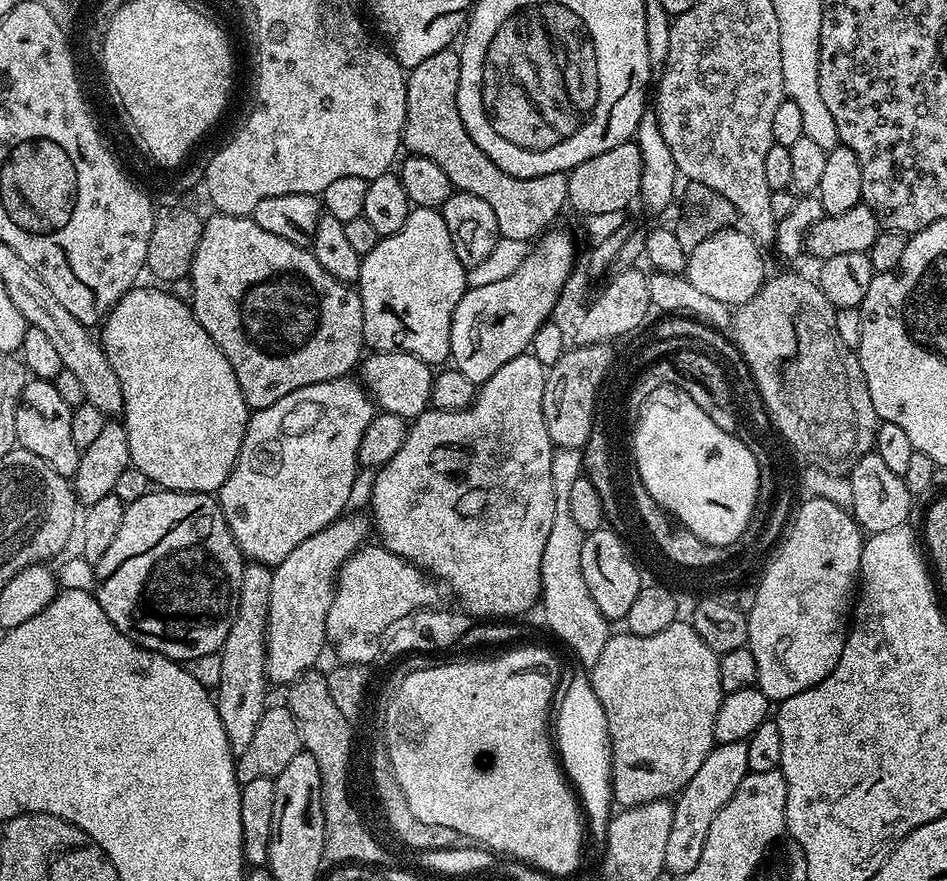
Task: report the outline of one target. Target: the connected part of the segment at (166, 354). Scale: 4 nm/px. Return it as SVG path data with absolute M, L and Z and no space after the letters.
M133 286L112 307L111 312L102 321L102 327L99 329L101 332L98 332L98 339L101 346L104 347L106 358L110 362L110 366L114 366L114 374L118 374L118 382L122 382L122 398L124 399L122 423L128 435L131 467L142 470L142 474L146 474L149 482L169 492L215 493L224 485L226 478L232 472L232 467L236 465L236 459L242 446L244 431L248 425L250 409L247 402L244 401L244 395L238 386L238 378L234 374L234 370L230 366L226 354L222 354L222 350L218 350L214 338L210 338L210 334L206 334L206 330L202 330L202 326L196 320L196 315L193 314L191 307L185 301L179 300L170 290L164 289L163 292L160 288L140 287Z

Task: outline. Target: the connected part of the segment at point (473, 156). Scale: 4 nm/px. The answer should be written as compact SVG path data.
M452 46L438 50L438 54L411 68L407 73L403 147L413 156L430 158L430 162L435 162L445 172L446 178L450 178L455 191L483 198L494 209L501 237L535 241L555 225L552 223L569 203L569 173L518 178L506 174L506 170L498 170L498 166L494 166L494 162L474 146L474 138L470 138L466 126L462 126L462 114L458 114L459 77L460 54Z

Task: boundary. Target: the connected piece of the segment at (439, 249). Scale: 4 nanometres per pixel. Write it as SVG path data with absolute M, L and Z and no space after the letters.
M413 207L402 230L392 236L382 236L378 246L374 246L374 250L370 250L370 254L361 259L358 291L362 298L365 345L377 352L399 350L414 354L419 360L425 360L429 366L443 365L452 355L450 326L454 310L467 288L466 269L462 262L458 262L458 254L454 254L454 242L450 242L450 230L446 230L443 211Z

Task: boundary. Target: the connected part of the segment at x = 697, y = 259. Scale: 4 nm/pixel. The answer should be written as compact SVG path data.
M733 226L712 233L689 253L685 279L700 294L736 308L751 303L761 293L764 276L766 265L757 244L743 229Z

